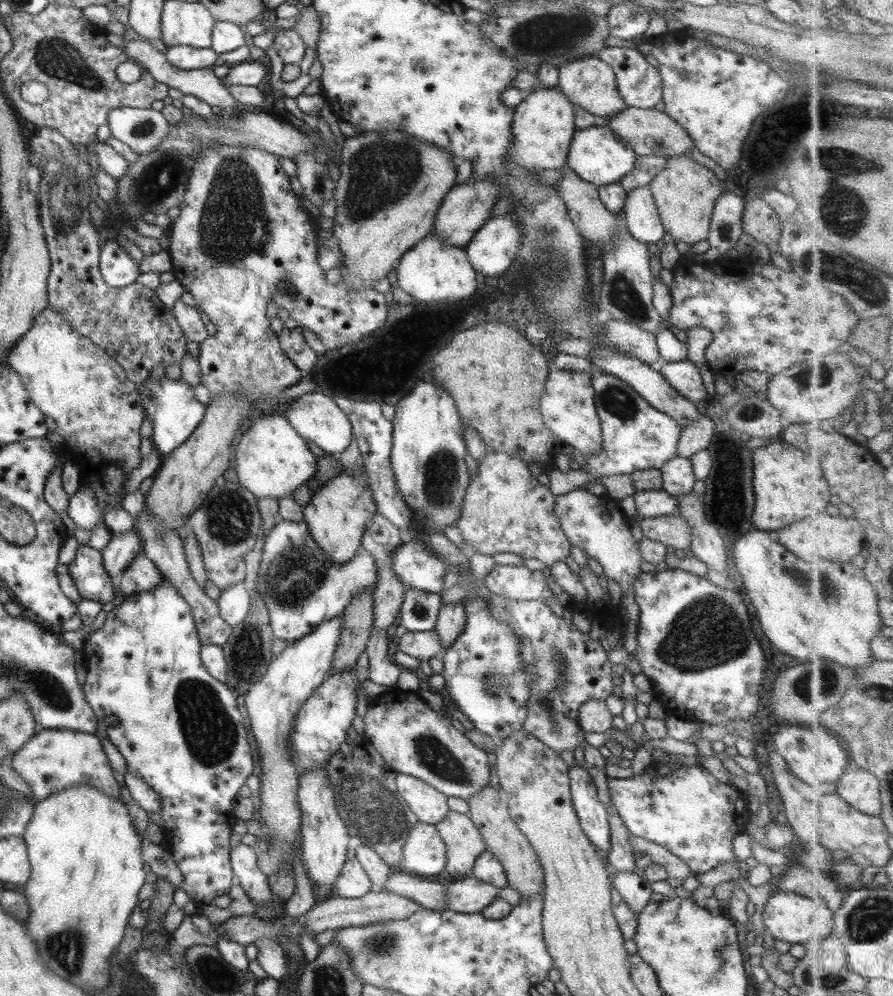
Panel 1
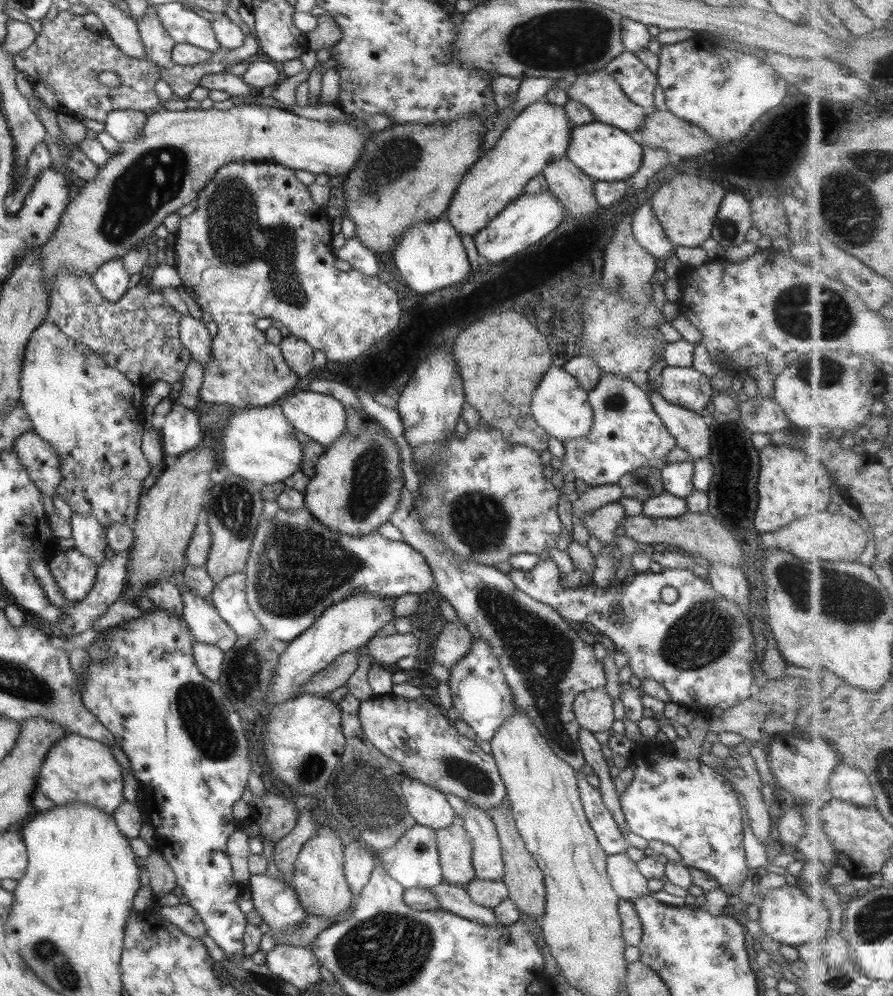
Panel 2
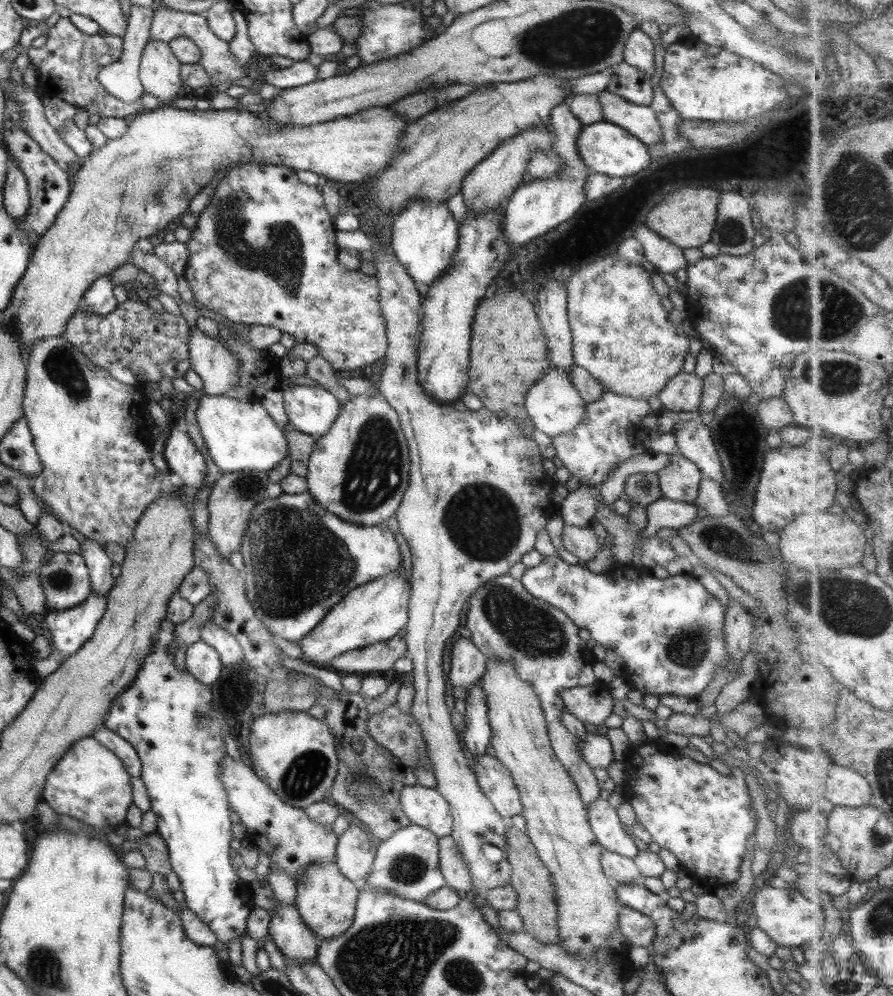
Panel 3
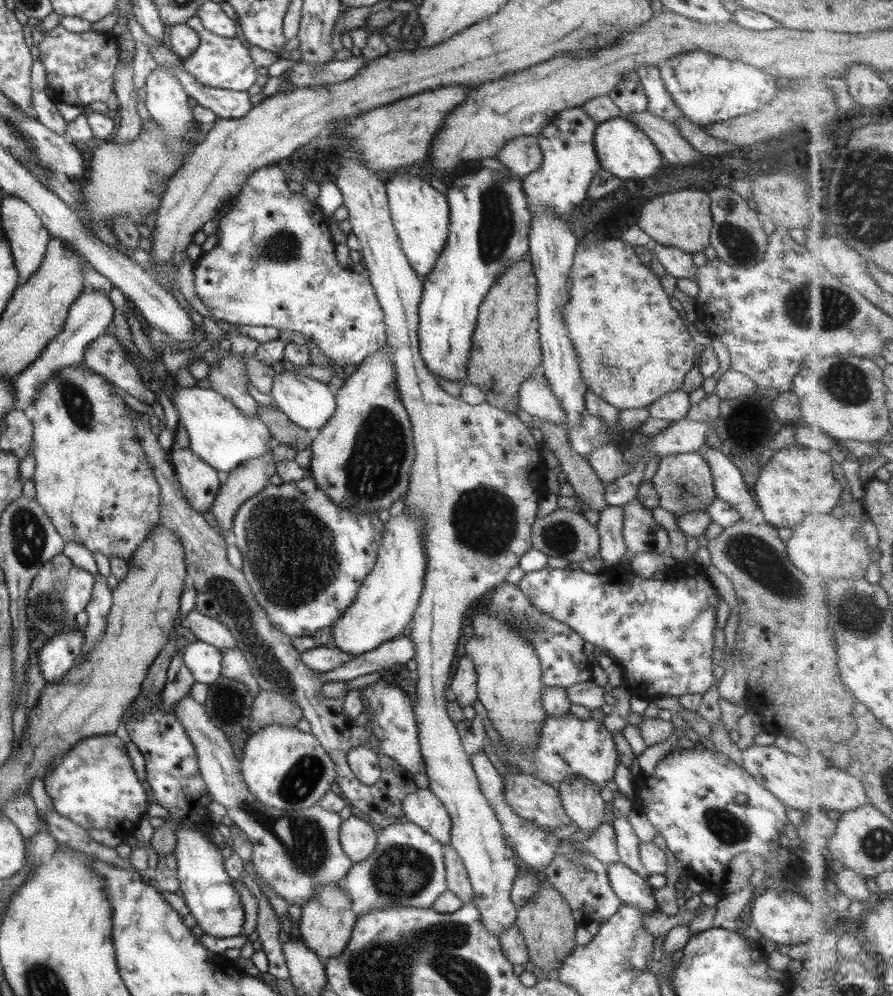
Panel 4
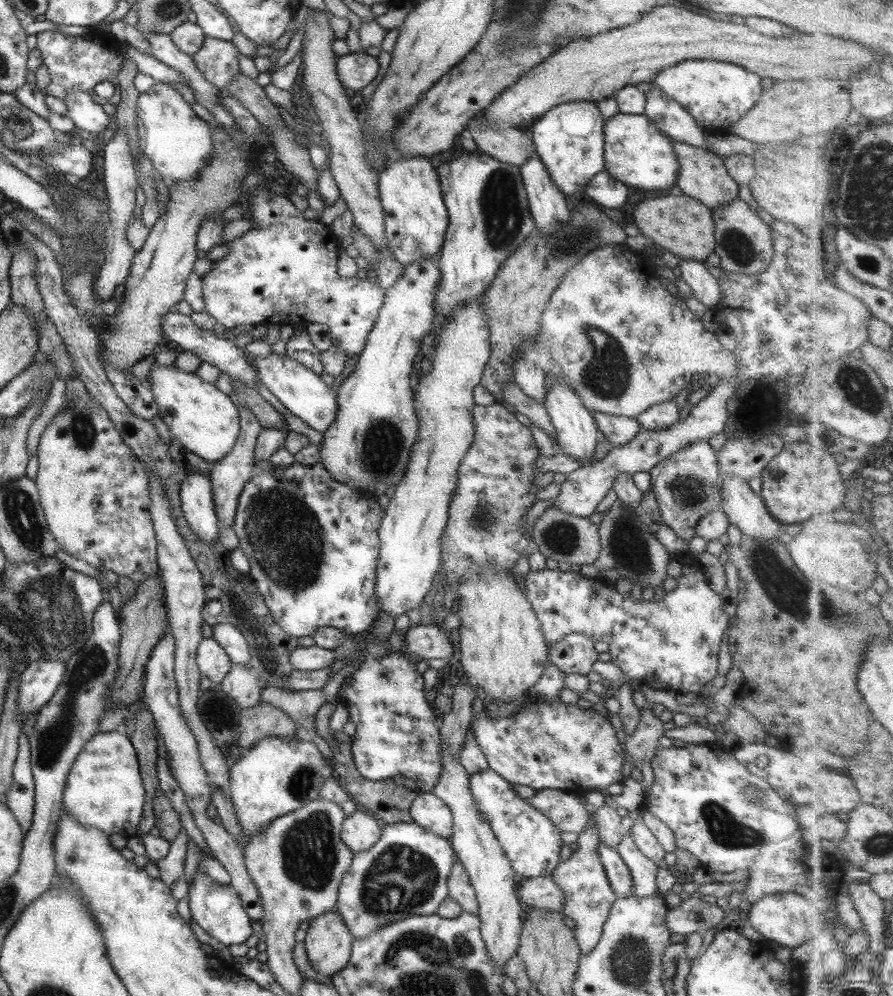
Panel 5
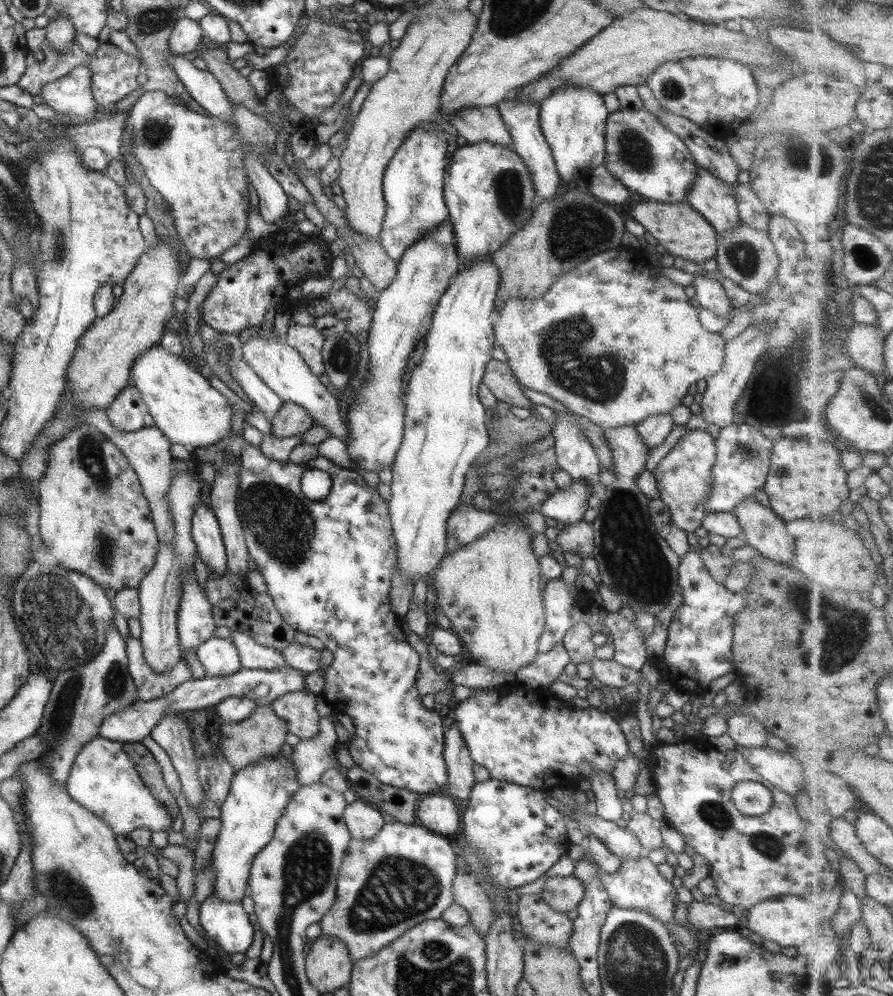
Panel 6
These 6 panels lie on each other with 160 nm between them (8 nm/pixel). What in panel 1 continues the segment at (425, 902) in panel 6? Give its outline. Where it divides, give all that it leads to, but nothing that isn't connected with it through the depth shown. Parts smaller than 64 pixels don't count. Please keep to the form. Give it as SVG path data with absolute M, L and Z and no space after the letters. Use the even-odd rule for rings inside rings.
M417 822L407 834L402 850L402 863L397 870L408 875L433 876L446 865L446 850L437 830L431 824Z

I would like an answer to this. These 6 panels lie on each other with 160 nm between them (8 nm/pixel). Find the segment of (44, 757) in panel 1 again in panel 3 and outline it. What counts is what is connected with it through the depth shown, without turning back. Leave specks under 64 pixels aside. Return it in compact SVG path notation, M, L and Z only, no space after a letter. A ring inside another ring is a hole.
M83 737L70 744L45 778L43 801L55 814L66 814L102 833L115 830L125 822L127 808L133 804L130 776L121 761L93 737Z

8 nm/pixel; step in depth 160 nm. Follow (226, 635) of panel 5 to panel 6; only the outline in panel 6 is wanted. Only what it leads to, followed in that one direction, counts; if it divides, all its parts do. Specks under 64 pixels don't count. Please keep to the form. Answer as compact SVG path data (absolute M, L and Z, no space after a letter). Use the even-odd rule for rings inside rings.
M241 631L229 633L243 669L278 669L284 664L282 655L276 650L257 644Z

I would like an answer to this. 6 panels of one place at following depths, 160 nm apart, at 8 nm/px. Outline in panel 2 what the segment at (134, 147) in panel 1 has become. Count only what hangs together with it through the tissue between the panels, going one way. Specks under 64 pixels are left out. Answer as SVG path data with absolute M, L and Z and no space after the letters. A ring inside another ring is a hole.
M131 109L108 112L106 119L102 122L104 131L117 142L131 142L142 133L142 127L148 115L149 113Z

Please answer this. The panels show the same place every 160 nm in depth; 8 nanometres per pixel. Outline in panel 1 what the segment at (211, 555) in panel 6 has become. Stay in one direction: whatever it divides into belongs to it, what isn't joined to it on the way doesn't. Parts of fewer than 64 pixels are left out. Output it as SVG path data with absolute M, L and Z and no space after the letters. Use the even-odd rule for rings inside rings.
M165 374L157 378L147 375L136 384L136 389L144 417L149 419L153 429L150 437L151 445L161 457L164 457L191 436L204 416L205 406L197 401L193 395L193 387L181 377L173 380Z

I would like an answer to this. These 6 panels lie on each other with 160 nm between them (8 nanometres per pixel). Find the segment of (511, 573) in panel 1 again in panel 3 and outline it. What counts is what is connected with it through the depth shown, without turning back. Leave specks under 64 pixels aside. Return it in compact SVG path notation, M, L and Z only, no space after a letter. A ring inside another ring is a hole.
M559 556L541 557L541 562L537 566L525 568L522 578L518 580L524 586L524 589L536 599L544 600L547 604L554 606L564 612L578 628L585 628L590 634L590 638L595 640L597 646L602 648L610 648L623 658L625 662L625 672L627 672L627 680L631 682L632 690L637 690L642 695L645 694L677 694L689 699L696 700L699 692L703 692L707 688L707 684L713 680L718 668L723 668L727 672L735 671L728 665L727 649L725 648L724 632L724 610L721 607L721 602L707 593L703 586L694 578L685 578L685 575L667 576L665 579L657 579L651 573L647 576L641 574L637 568L627 568L627 570L615 570L609 574L600 573L592 574L585 568L579 565L570 565L565 563Z

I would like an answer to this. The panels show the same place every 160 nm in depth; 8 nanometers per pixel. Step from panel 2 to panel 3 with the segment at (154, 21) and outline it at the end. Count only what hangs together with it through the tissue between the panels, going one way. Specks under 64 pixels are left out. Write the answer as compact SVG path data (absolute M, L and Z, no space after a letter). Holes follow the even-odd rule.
M147 39L138 62L138 78L144 92L161 100L161 106L173 106L173 98L181 90L180 62L168 43Z

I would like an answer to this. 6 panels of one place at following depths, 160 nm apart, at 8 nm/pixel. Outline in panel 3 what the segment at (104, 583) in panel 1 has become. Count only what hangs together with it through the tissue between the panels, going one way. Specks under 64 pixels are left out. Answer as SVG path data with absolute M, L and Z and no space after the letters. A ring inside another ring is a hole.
M53 553L39 570L47 611L73 608L92 592L83 557L77 553Z

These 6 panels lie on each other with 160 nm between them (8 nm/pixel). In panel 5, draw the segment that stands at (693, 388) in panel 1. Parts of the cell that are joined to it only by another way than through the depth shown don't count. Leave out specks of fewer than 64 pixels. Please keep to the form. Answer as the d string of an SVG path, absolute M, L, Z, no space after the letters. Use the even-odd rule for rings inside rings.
M674 399L652 404L635 416L634 420L642 431L657 432L667 430L671 424L678 422L680 408Z

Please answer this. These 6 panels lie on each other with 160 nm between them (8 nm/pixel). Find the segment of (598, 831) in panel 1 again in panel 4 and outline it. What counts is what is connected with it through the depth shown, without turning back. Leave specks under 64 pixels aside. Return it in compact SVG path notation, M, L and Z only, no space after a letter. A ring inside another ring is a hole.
M621 816L616 817L612 826L615 832L618 861L637 874L644 876L644 868L638 857L640 839L635 837L630 824Z

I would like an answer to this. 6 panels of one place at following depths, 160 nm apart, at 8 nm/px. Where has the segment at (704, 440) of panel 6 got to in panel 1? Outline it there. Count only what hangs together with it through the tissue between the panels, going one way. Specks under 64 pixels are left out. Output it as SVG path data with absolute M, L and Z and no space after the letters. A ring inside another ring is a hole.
M679 455L674 456L667 460L659 470L663 492L678 497L692 490L696 478L689 459Z

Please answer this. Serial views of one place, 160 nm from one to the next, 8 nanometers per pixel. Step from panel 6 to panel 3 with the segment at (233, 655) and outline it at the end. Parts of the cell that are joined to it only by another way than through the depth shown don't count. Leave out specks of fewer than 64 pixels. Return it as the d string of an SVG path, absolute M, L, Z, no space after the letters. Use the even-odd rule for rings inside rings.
M201 639L186 648L184 668L204 685L213 684L222 667L220 656Z

